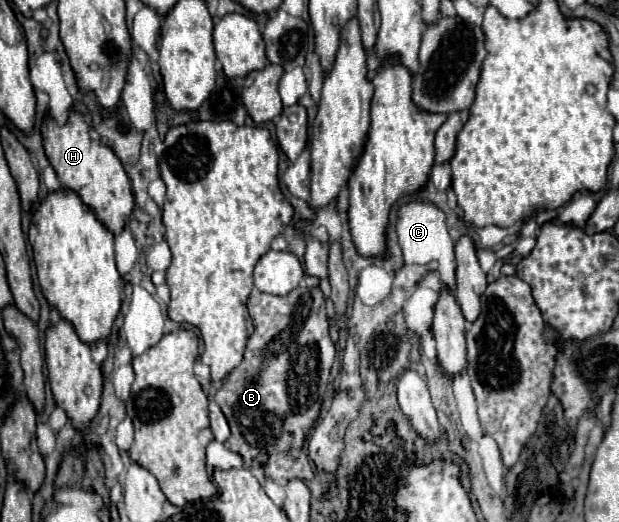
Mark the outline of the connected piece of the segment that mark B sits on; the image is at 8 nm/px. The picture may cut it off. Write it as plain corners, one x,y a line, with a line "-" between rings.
256,287
248,297
248,313
254,323
254,333
246,345
246,357
242,363
228,375
224,385
216,393
216,403
220,405
224,417
230,425
230,437
226,439
226,449
246,457
256,457
262,451
270,453
266,471
270,479
280,485
286,485
288,479
314,479
314,471
308,455
302,451
306,431
312,427
314,419
320,415
322,395
330,377
330,367
336,357
334,343
328,333
326,305
320,287
296,287
288,295
270,295
260,293

